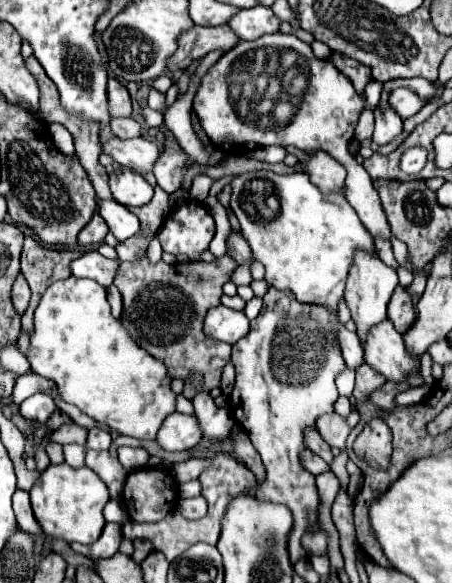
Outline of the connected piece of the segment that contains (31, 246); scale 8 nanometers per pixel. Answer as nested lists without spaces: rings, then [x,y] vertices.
[[[25,237],[25,245],[23,245],[23,255],[21,255],[21,273],[27,279],[33,295],[29,301],[29,307],[23,315],[23,331],[27,335],[33,333],[33,311],[41,299],[41,295],[45,293],[45,289],[71,275],[71,267],[69,263],[75,261],[77,257],[81,257],[83,251],[77,249],[49,249],[39,245],[35,239]]]

